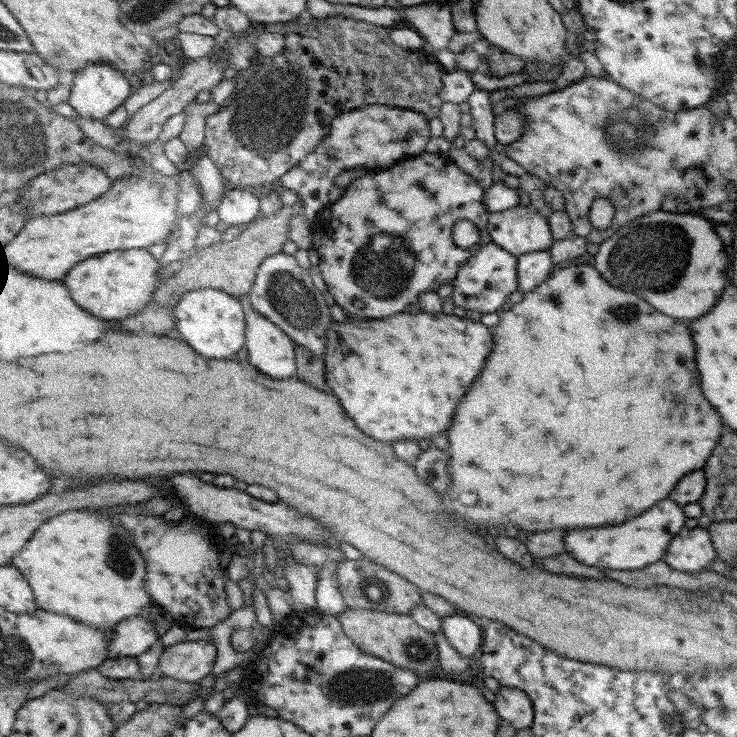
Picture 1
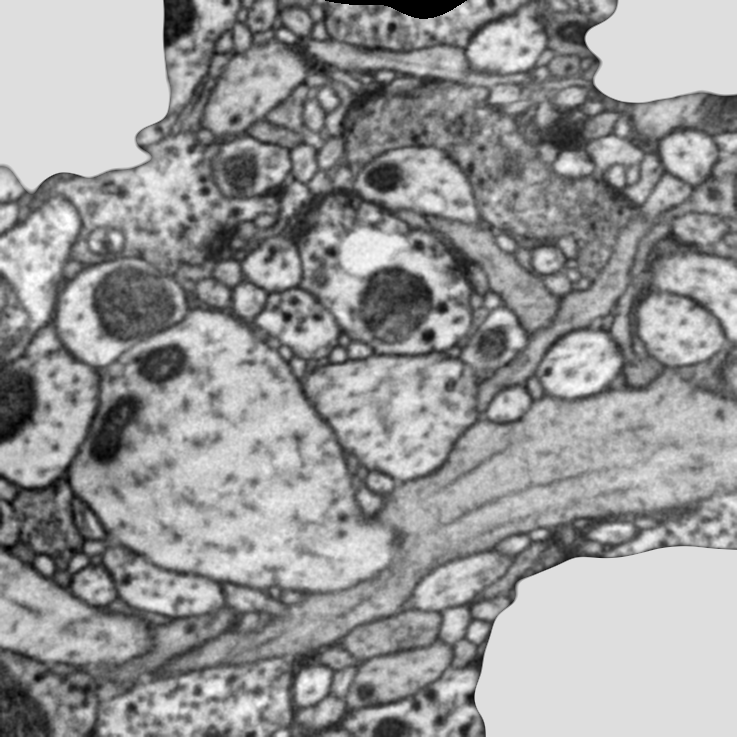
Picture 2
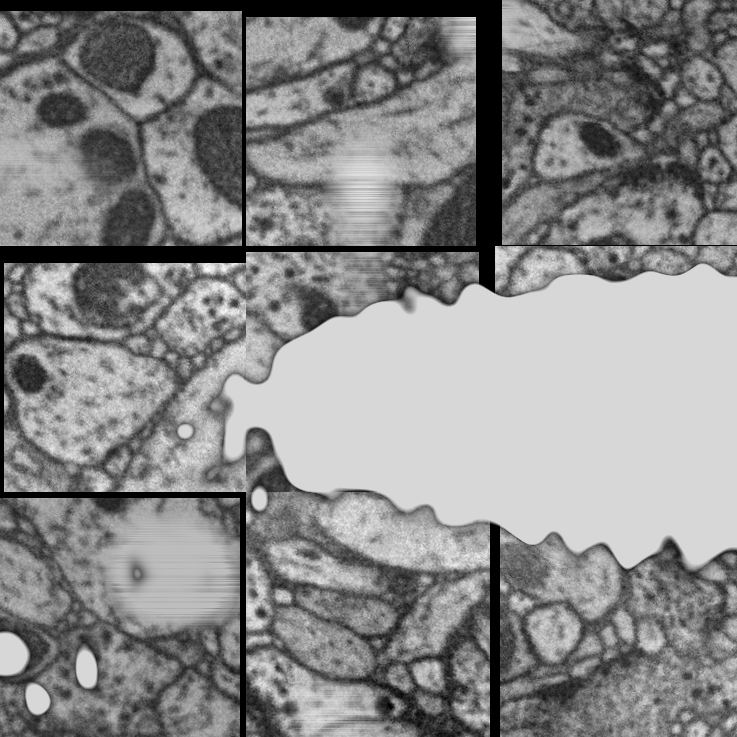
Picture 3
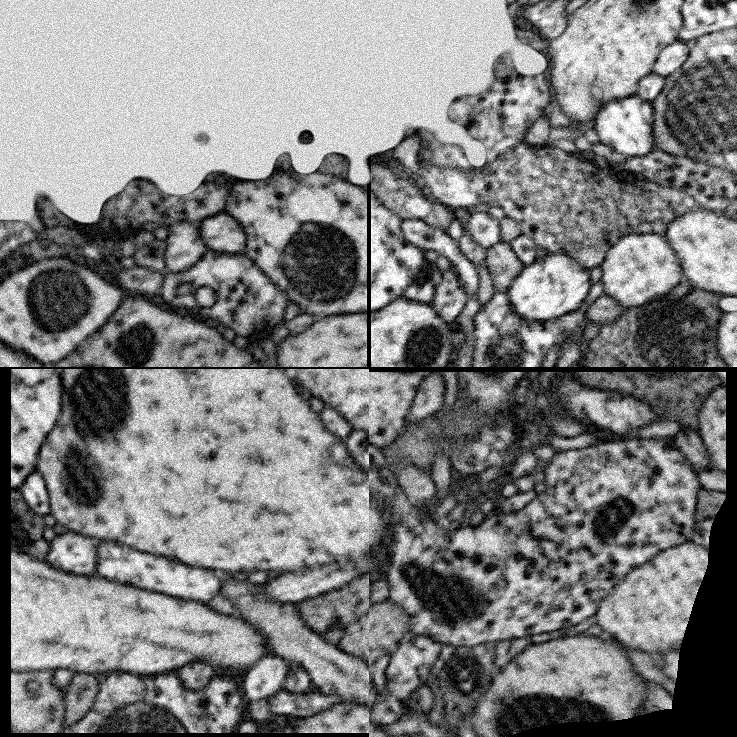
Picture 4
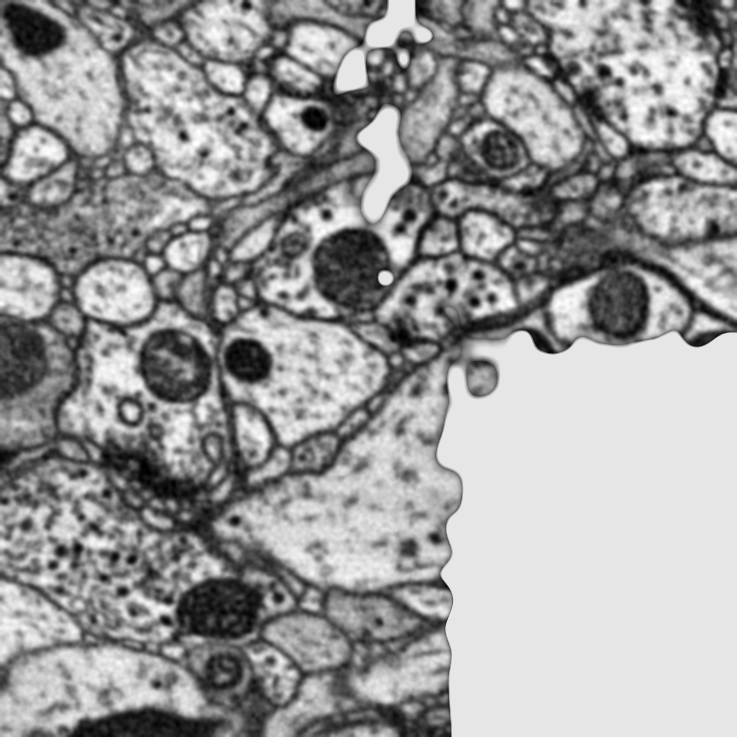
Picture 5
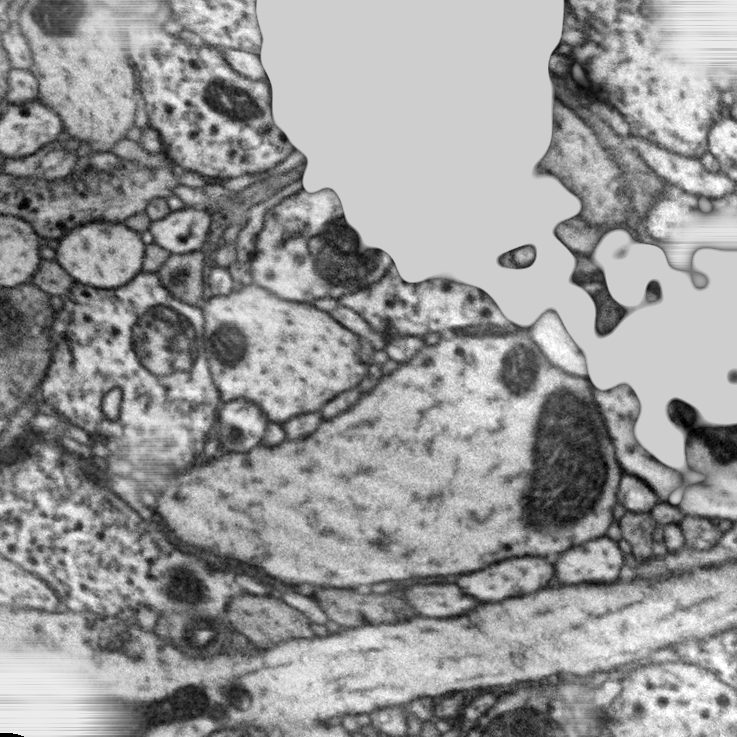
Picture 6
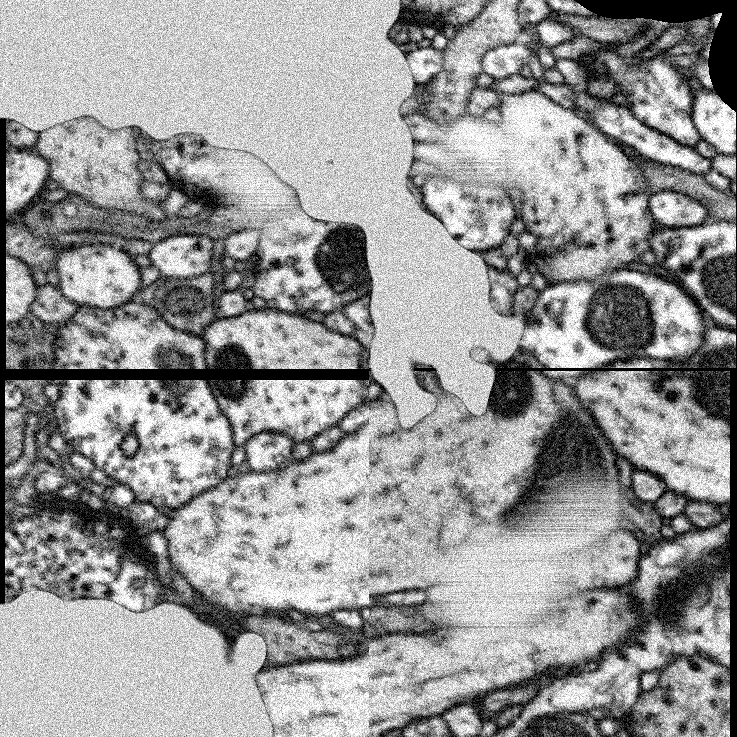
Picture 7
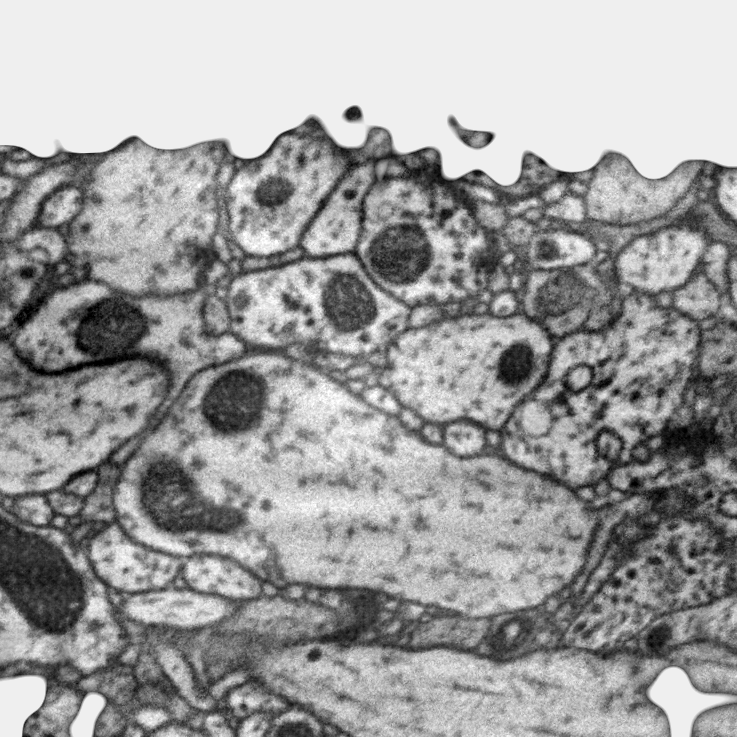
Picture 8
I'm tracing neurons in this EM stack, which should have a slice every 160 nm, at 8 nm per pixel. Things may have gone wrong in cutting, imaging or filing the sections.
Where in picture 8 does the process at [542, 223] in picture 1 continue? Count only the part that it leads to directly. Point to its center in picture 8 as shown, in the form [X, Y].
[335, 229]

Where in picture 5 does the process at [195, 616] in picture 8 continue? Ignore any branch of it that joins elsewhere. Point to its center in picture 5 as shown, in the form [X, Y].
[442, 604]

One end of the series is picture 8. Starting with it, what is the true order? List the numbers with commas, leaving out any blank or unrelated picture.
8, 7, 6, 5, 4, 3, 2, 1

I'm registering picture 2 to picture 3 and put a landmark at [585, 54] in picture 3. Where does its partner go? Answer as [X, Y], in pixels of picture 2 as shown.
[423, 82]

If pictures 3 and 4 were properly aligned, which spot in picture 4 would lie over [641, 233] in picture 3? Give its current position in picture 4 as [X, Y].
[287, 227]

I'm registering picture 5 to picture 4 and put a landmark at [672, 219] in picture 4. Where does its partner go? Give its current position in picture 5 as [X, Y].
[4, 241]

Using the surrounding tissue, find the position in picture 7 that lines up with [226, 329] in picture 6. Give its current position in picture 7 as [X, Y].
[240, 350]

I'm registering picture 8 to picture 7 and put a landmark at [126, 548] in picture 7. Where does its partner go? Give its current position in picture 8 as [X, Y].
[614, 537]

